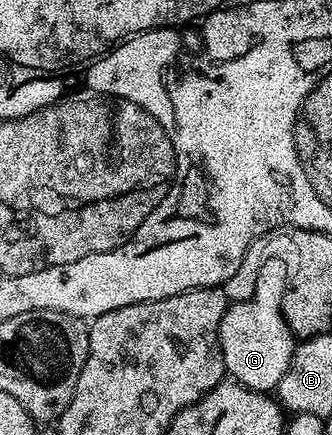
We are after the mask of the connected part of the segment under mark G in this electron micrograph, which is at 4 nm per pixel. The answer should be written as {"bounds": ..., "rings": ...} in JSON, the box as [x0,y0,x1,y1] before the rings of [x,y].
{"bounds":[218,257,296,393],"rings":[[[268,257],[258,270],[258,279],[255,280],[254,292],[246,301],[233,302],[219,324],[218,350],[223,356],[224,369],[233,381],[250,390],[259,390],[261,393],[275,391],[286,374],[290,360],[296,347],[296,338],[285,322],[281,312],[282,296],[286,290],[286,264],[278,257]]]}

